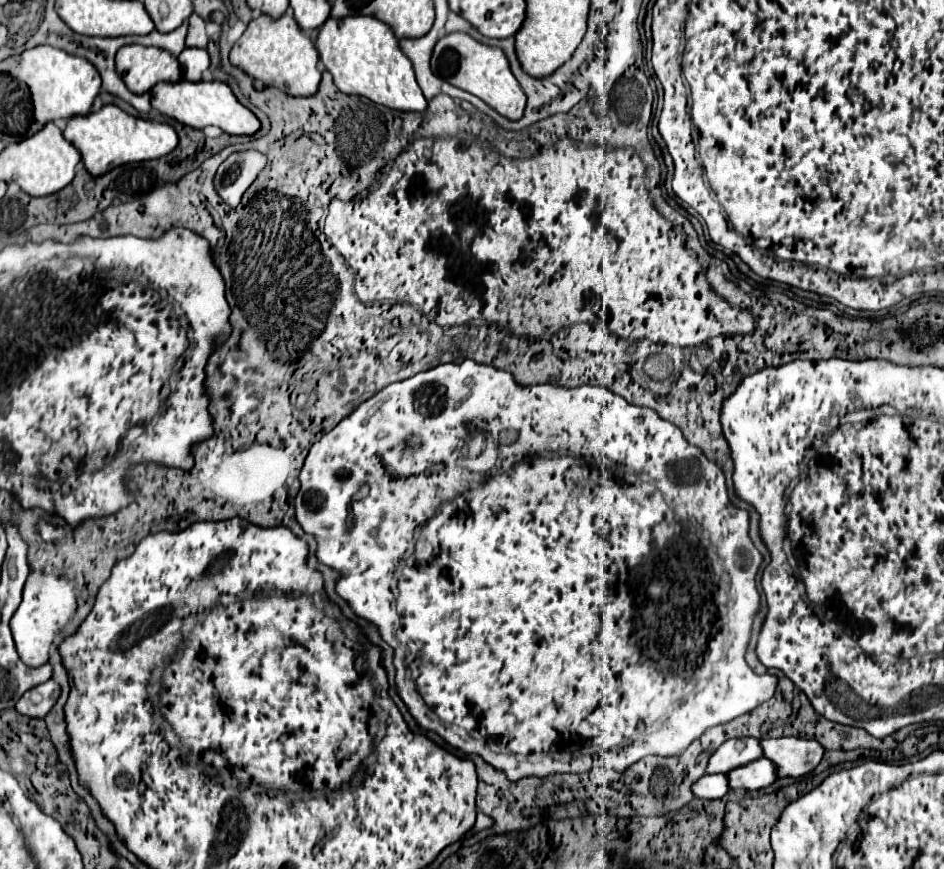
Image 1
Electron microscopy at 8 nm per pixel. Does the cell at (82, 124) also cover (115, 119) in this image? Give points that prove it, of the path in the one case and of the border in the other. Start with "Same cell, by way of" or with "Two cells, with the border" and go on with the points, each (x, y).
Same cell, by way of (103, 133)

